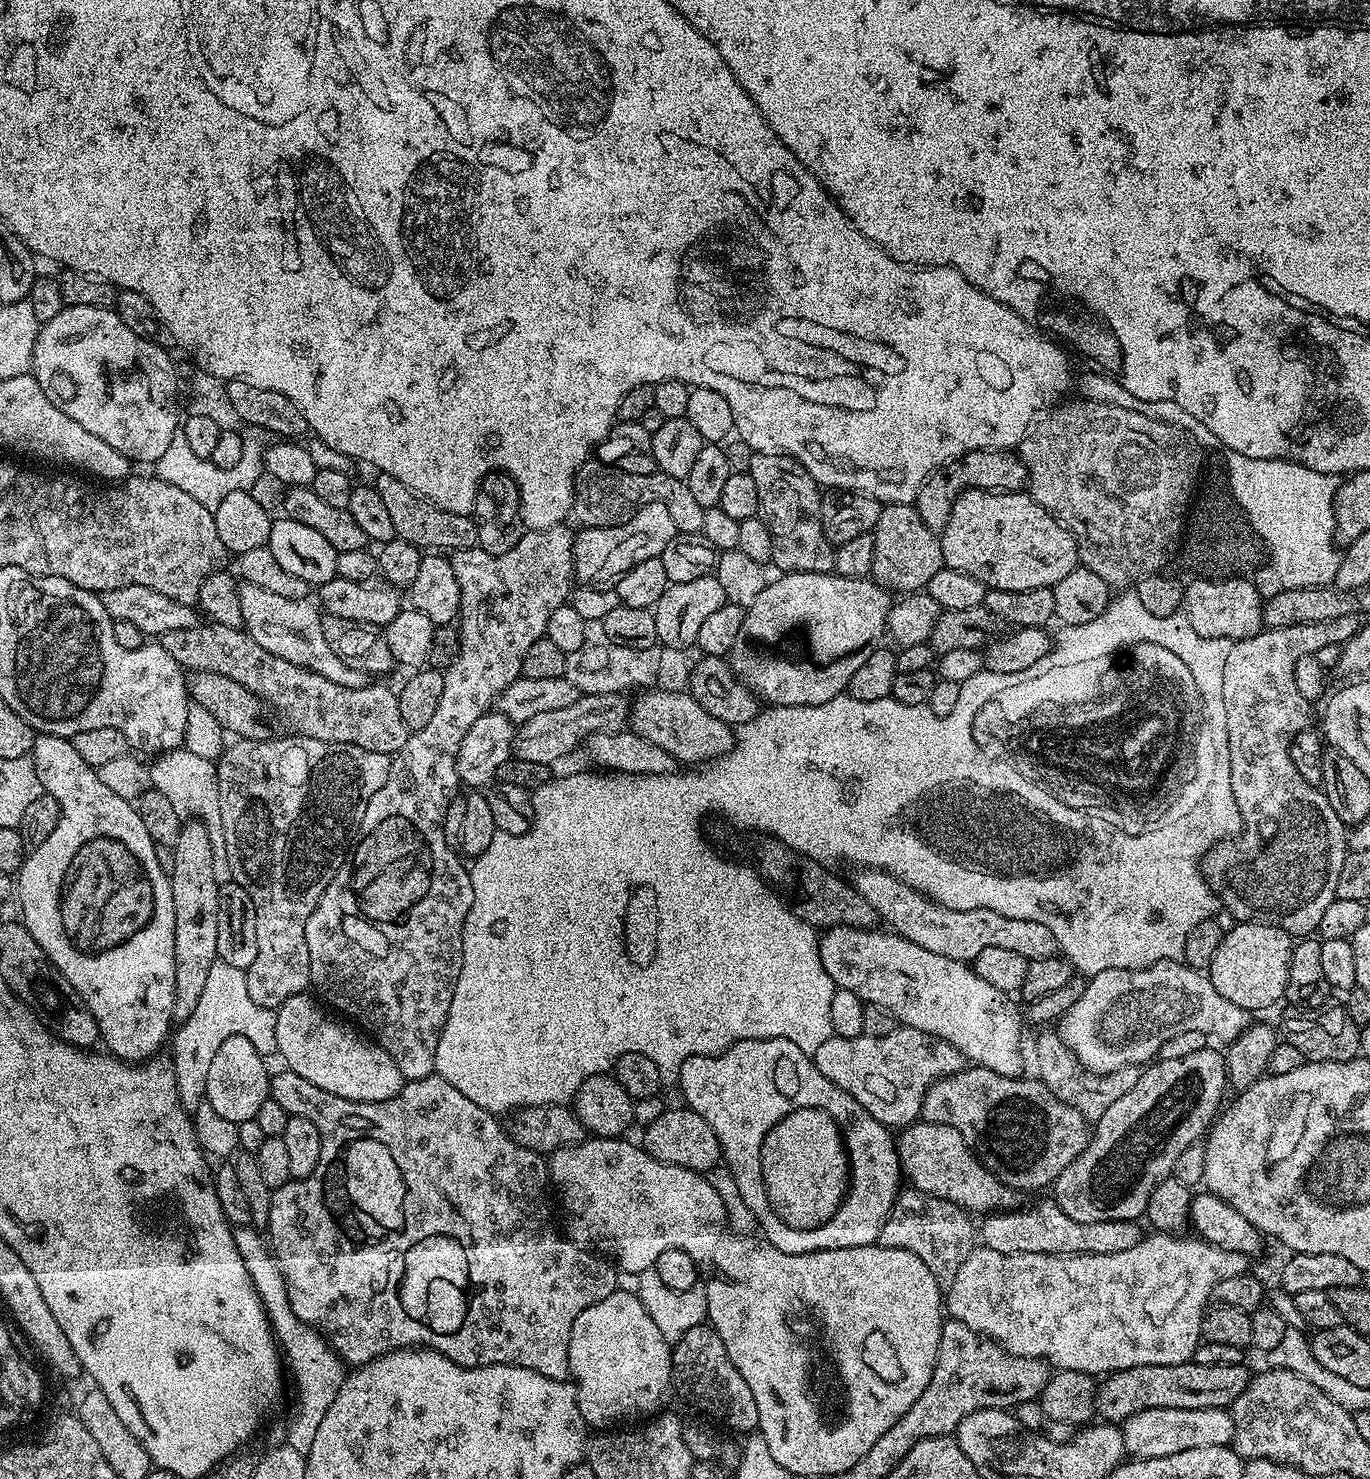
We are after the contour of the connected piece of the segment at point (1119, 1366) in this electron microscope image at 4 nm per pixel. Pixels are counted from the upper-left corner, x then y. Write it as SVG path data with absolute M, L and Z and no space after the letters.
M1184 1234L1151 1235L1122 1254L998 1254L998 1250L973 1247L954 1277L954 1286L946 1289L947 1315L966 1322L970 1330L995 1340L1010 1354L1042 1360L1056 1370L1086 1372L1093 1378L1134 1366L1187 1364L1202 1343L1200 1323L1218 1282L1245 1275L1250 1260L1199 1238L1187 1240Z

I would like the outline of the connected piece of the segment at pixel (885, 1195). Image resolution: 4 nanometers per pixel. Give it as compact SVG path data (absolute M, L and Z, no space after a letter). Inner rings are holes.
M743 1040L734 1042L718 1056L691 1056L682 1062L678 1073L680 1088L684 1091L683 1103L697 1112L714 1130L720 1143L723 1167L734 1178L738 1190L742 1193L742 1202L754 1214L759 1235L770 1246L782 1250L782 1254L810 1254L822 1250L842 1250L854 1246L870 1246L880 1239L880 1231L902 1191L902 1165L896 1152L896 1136L889 1125L878 1122L874 1114L867 1112L857 1100L850 1098L846 1090L834 1086L822 1070L818 1070L815 1059L809 1053L798 1050L789 1040ZM802 1108L814 1108L832 1117L843 1133L844 1146L848 1151L848 1164L851 1179L841 1205L824 1225L816 1229L795 1229L787 1225L772 1209L767 1197L766 1184L763 1182L762 1146L767 1132L776 1126L785 1116Z

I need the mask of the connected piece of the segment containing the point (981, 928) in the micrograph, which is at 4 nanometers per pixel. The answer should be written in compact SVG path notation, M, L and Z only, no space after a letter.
M860 868L854 877L856 893L870 906L874 906L877 917L884 920L889 929L897 932L910 942L918 942L933 954L942 954L946 958L954 958L970 962L978 958L978 953L986 950L986 946L1002 946L1006 950L1015 950L1022 958L1045 960L1057 955L1058 949L1054 934L1042 922L1030 922L1022 918L1006 918L989 908L974 910L950 910L941 904L935 904L914 886L902 882L897 876L891 876L883 868Z

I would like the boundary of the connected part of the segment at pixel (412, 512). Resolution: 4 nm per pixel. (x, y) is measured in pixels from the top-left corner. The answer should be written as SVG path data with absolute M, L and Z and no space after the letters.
M377 475L374 486L386 505L386 511L390 519L394 521L394 530L397 537L410 542L421 550L439 550L444 554L451 554L463 548L477 547L476 539L478 530L472 516L462 514L450 514L438 506L434 506L429 500L423 500L416 492L412 492L398 478L393 476Z

